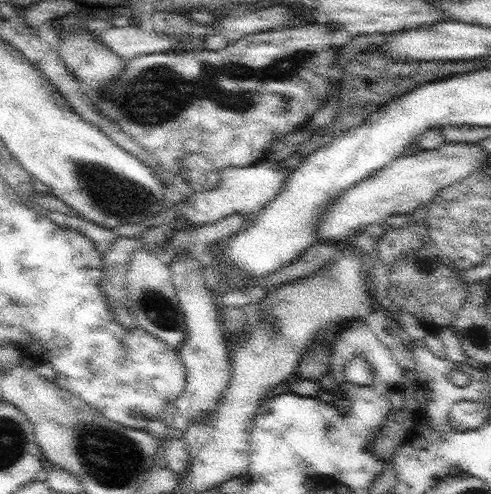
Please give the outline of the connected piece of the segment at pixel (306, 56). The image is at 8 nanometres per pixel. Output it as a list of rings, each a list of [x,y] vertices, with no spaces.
[[[321,21],[303,23],[303,27],[247,34],[217,51],[177,50],[128,60],[125,70],[97,92],[93,100],[107,119],[113,119],[173,177],[179,174],[183,157],[199,151],[219,173],[229,167],[253,166],[268,157],[273,141],[307,124],[329,94],[339,97],[341,81],[337,83],[331,77],[331,68],[339,56],[337,49],[331,47],[331,36],[337,29]]]

